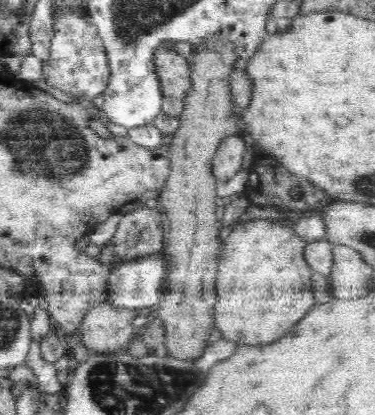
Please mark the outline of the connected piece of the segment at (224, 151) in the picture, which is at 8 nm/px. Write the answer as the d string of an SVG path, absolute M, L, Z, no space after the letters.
M230 132L223 139L219 139L213 157L213 173L219 182L226 181L241 170L243 155L247 153L247 143L243 135Z

